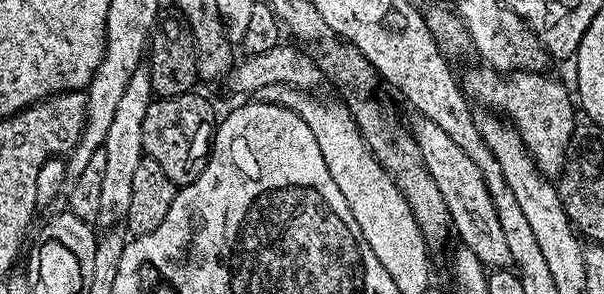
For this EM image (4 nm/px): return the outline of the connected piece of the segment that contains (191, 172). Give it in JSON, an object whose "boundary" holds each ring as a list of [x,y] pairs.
{"boundary":[[[196,91],[184,96],[151,100],[144,115],[141,143],[143,152],[160,164],[168,179],[179,187],[191,185],[202,173],[216,132],[216,116],[208,100]]]}

